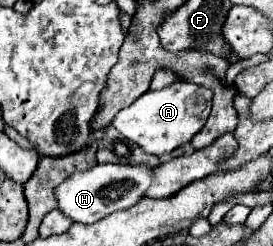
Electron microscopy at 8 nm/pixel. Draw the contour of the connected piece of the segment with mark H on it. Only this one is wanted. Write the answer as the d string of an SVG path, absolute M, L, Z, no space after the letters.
M97 164L91 170L75 172L71 178L67 178L63 184L57 186L57 198L59 198L59 210L67 214L71 220L81 224L93 224L101 218L127 210L135 206L141 198L145 198L145 192L155 182L155 168L149 164Z

